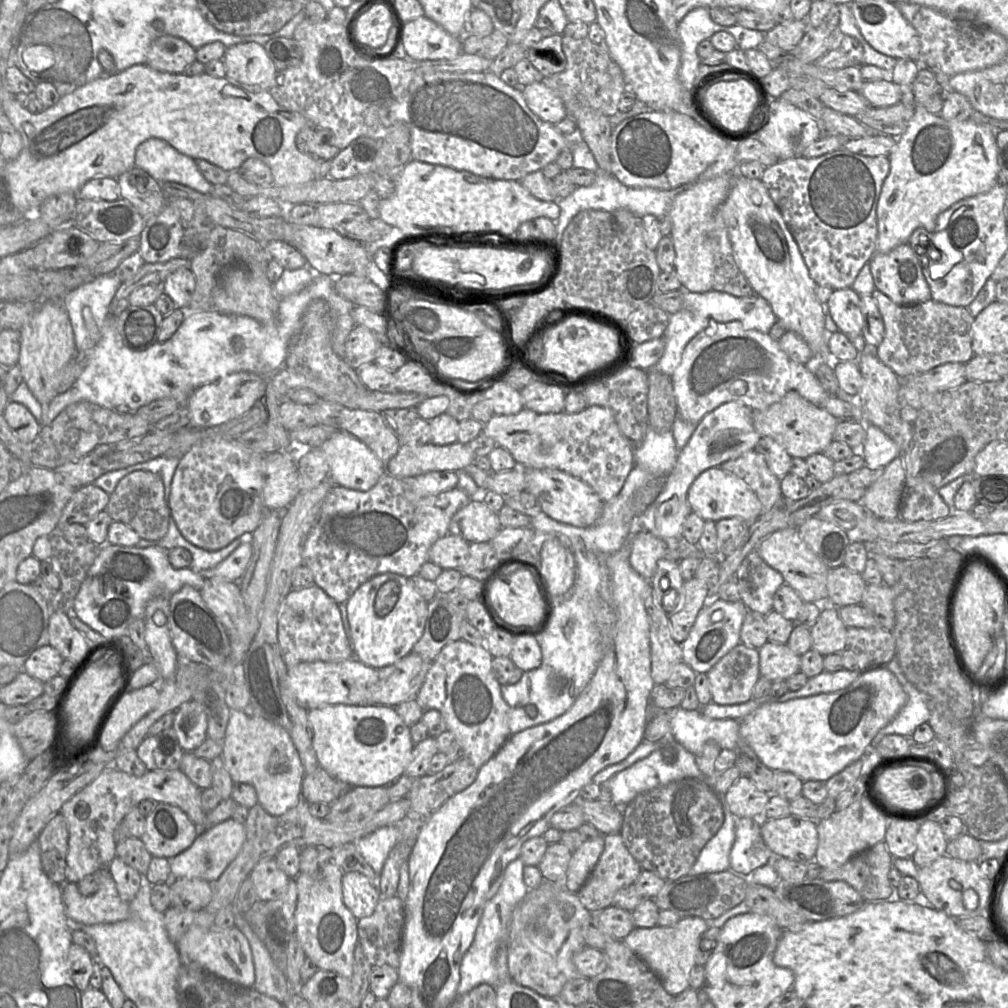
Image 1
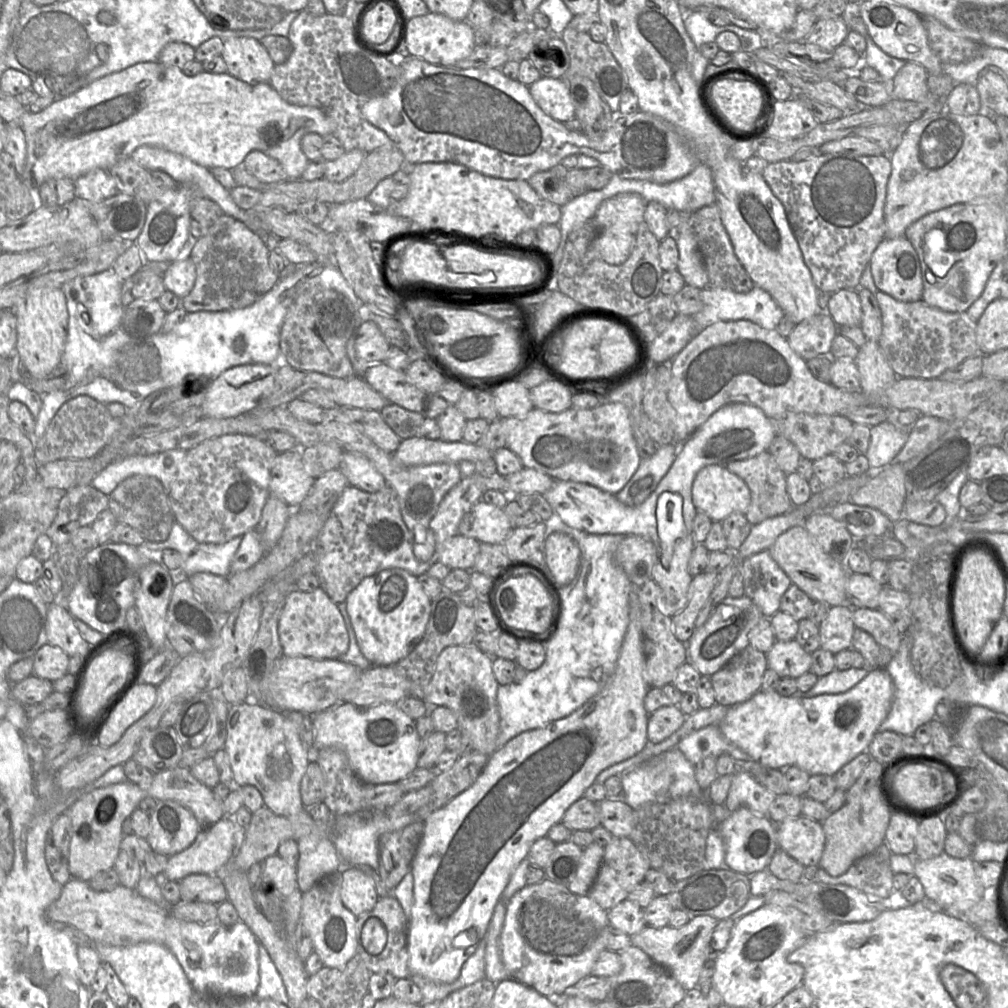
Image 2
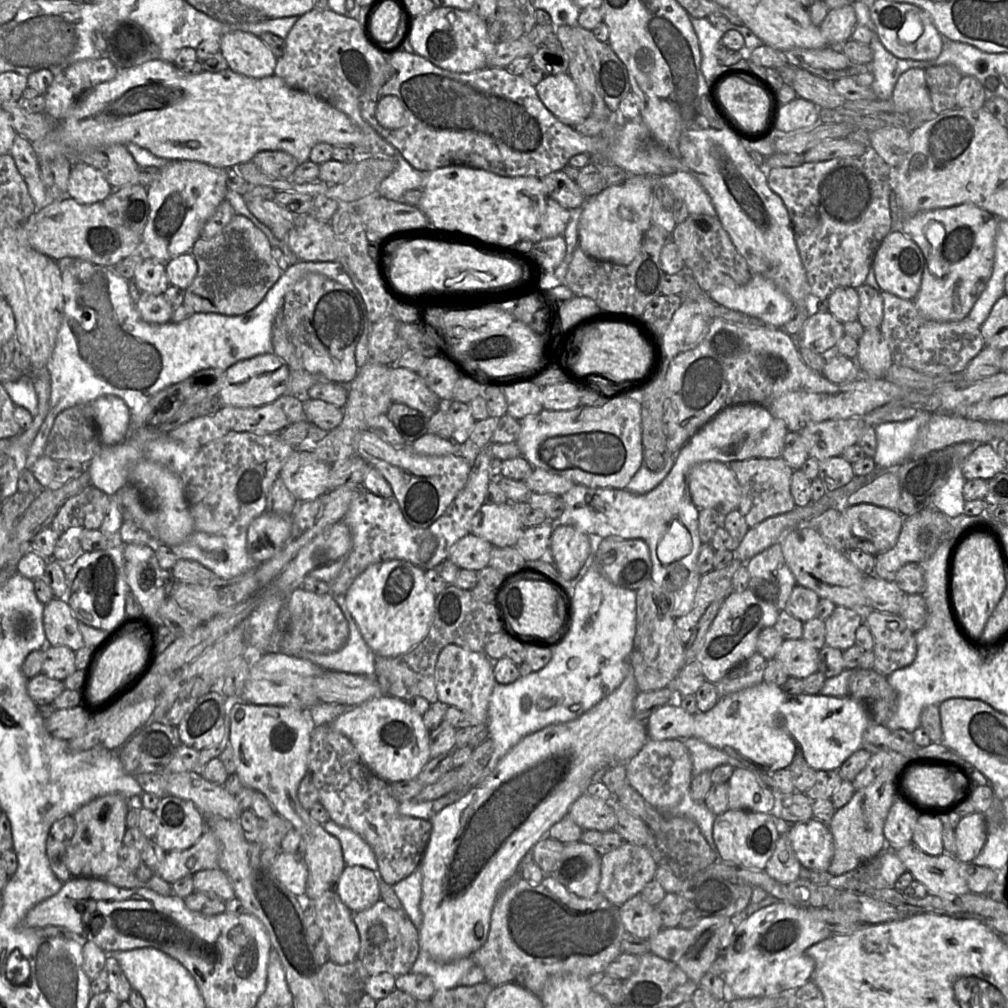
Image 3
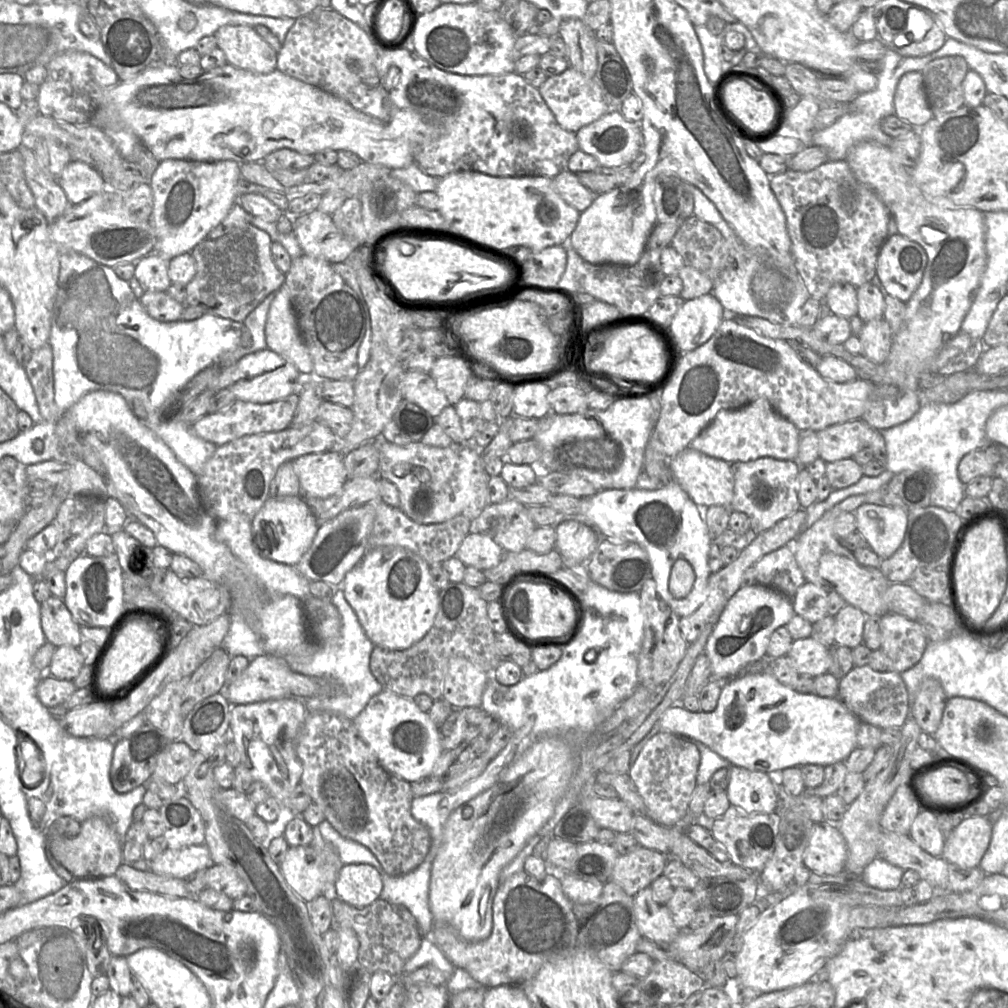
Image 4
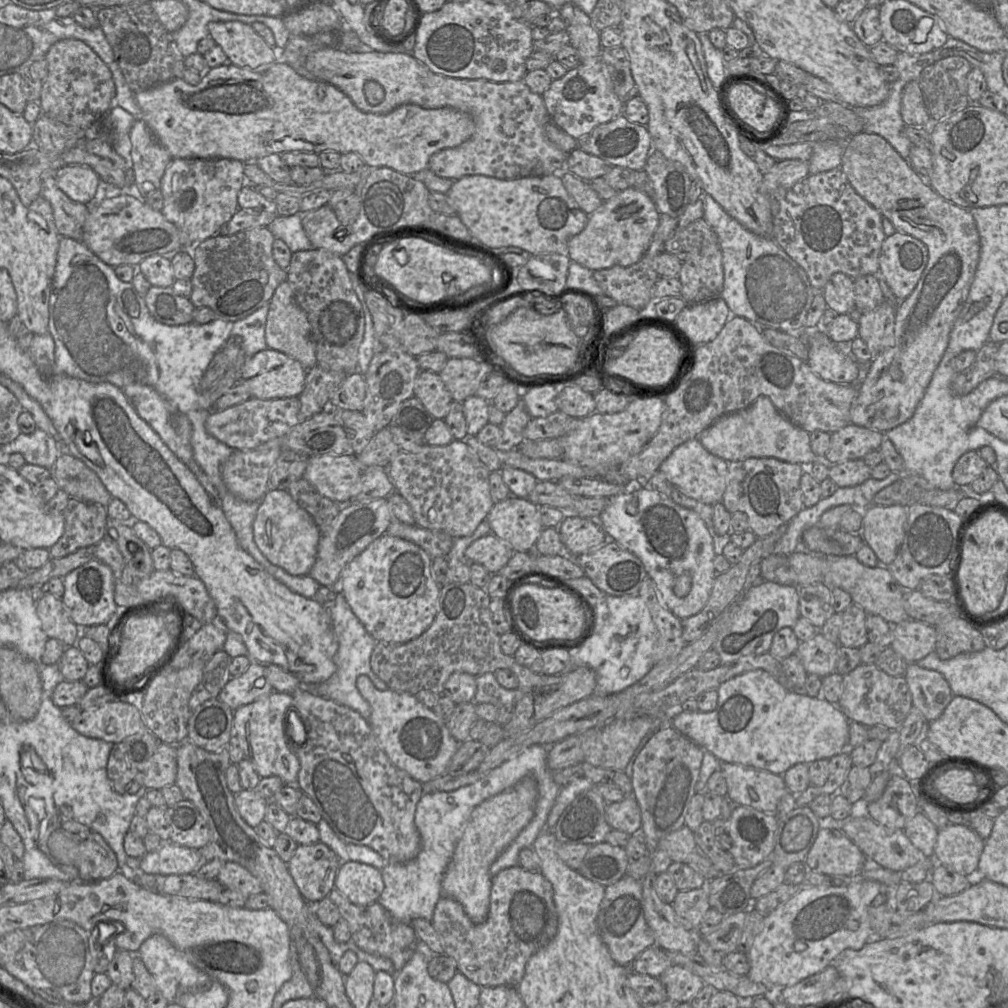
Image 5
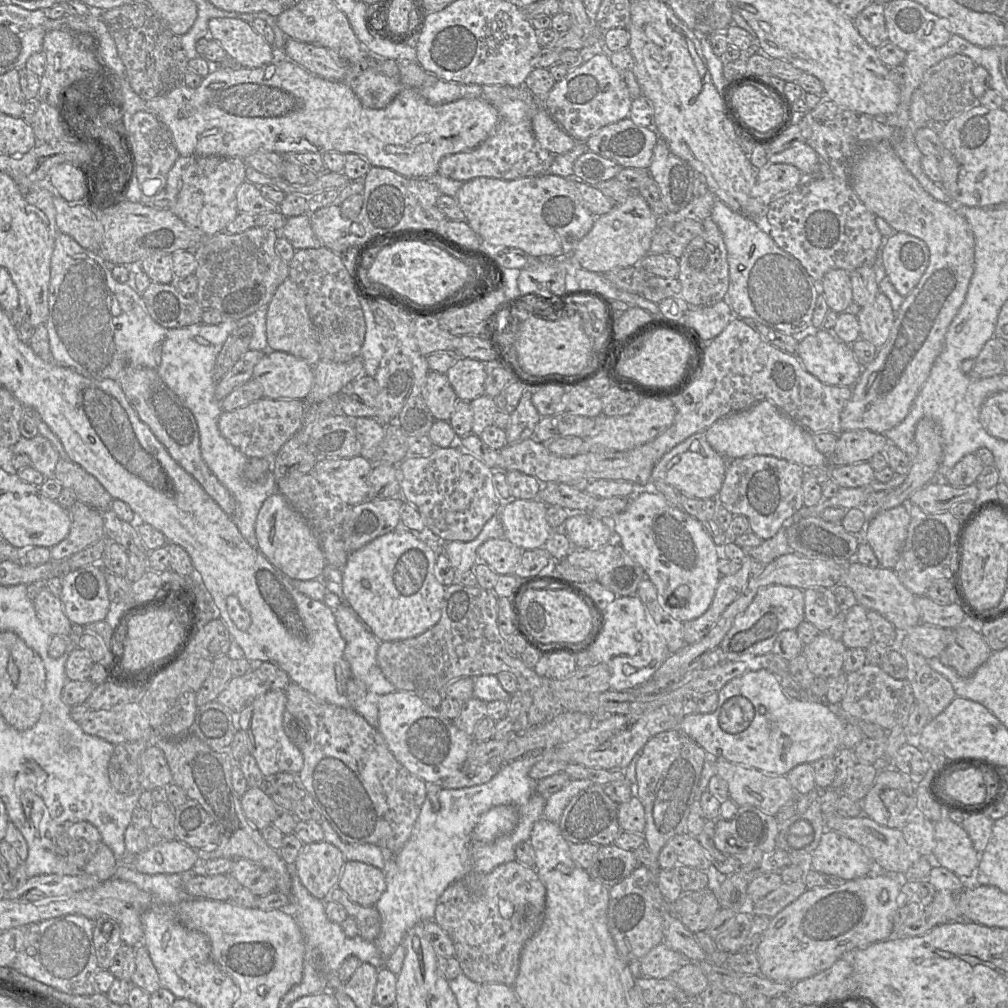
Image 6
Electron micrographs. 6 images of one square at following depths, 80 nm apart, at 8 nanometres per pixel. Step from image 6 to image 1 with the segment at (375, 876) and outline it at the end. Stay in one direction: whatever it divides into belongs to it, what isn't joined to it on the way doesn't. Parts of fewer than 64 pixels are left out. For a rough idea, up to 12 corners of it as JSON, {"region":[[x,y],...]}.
{"region":[[359,872],[343,874],[342,896],[357,920],[372,915],[378,888]]}

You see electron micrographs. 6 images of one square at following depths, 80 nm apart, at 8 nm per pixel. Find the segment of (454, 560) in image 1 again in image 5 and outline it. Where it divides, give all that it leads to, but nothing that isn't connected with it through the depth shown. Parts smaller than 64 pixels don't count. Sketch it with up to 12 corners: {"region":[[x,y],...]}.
{"region":[[490,533],[470,544],[468,563],[497,574],[513,554]]}

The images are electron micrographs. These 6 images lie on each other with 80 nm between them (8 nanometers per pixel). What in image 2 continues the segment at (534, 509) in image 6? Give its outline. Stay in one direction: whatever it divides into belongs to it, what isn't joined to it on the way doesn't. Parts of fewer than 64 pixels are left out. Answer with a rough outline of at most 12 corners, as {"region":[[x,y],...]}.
{"region":[[481,500],[458,534],[503,544],[513,529],[503,509]]}

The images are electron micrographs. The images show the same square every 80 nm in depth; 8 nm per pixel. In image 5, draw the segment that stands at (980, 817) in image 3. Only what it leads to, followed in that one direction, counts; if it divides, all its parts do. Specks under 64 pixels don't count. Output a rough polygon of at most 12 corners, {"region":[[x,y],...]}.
{"region":[[969,825],[938,831],[933,860],[974,876],[984,842]]}

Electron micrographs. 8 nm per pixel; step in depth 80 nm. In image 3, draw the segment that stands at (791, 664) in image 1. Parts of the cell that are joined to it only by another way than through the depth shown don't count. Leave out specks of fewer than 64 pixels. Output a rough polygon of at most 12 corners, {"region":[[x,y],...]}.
{"region":[[803,639],[784,640],[775,659],[789,677],[819,671],[819,650]]}

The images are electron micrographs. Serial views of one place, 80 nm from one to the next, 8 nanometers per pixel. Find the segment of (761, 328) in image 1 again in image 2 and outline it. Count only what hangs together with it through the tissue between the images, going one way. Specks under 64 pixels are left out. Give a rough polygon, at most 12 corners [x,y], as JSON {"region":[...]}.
{"region":[[757,286],[701,289],[695,334],[718,321],[775,329],[785,316]]}

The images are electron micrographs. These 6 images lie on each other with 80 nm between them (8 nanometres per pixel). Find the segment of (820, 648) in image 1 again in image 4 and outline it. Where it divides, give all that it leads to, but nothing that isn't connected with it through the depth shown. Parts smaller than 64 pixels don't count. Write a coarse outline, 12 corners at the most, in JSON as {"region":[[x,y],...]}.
{"region":[[846,605],[835,616],[835,644],[863,644],[867,616]]}

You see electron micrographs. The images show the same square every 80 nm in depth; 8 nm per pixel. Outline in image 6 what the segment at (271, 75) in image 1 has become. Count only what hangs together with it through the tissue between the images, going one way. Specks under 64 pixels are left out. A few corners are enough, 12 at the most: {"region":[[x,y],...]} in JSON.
{"region":[[212,18],[209,37],[239,66],[274,59],[273,46],[245,20]]}

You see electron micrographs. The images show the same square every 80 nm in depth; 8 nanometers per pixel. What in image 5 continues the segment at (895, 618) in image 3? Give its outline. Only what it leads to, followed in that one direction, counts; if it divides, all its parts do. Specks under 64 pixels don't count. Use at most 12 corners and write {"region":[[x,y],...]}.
{"region":[[907,619],[890,647],[906,663],[936,648],[936,629]]}

